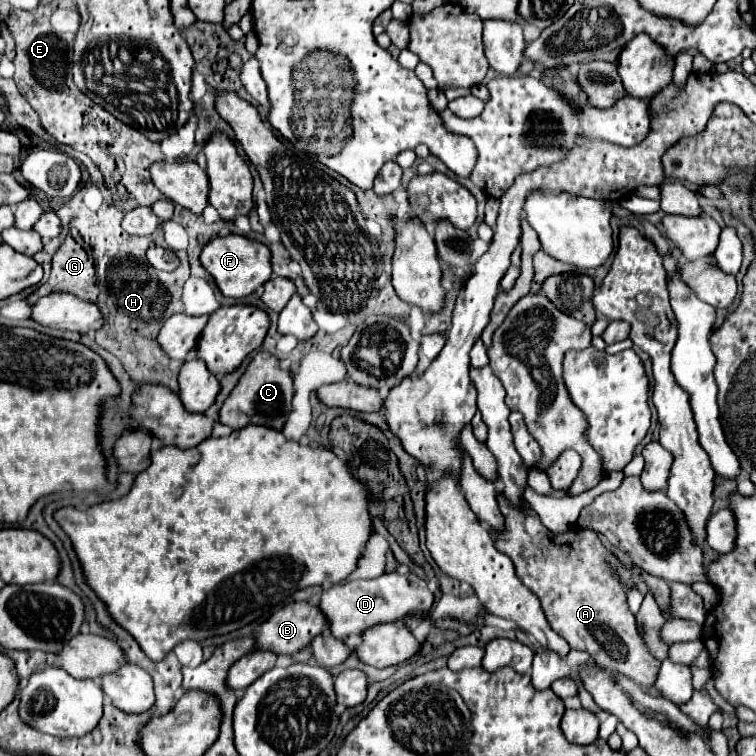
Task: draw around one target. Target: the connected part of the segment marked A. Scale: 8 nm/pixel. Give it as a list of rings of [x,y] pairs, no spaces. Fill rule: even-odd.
[[[500,494],[500,510],[504,510],[506,516],[506,530],[496,540],[496,548],[514,562],[516,576],[524,582],[524,586],[528,586],[540,598],[552,630],[560,634],[570,644],[570,648],[586,650],[596,662],[596,666],[608,672],[622,672],[640,686],[652,686],[660,664],[656,662],[656,658],[652,658],[652,654],[648,654],[648,650],[644,650],[644,646],[640,646],[640,638],[636,638],[636,618],[628,610],[626,590],[624,590],[624,584],[634,586],[630,570],[626,570],[618,562],[618,558],[612,556],[602,546],[596,532],[592,530],[574,528],[566,534],[552,534],[548,528],[542,526],[540,518],[526,502],[522,502],[520,506],[510,506],[510,502],[502,494]],[[610,566],[618,566],[622,582],[612,578]]]

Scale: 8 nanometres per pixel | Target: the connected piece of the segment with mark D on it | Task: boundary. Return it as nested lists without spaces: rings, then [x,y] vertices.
[[[390,572],[390,574],[382,574],[380,578],[374,578],[374,580],[354,580],[354,582],[346,582],[346,584],[338,584],[338,586],[334,584],[332,588],[322,592],[318,608],[328,620],[330,634],[336,638],[344,638],[341,640],[353,652],[360,645],[362,632],[368,626],[394,622],[394,620],[402,618],[404,614],[412,612],[414,608],[426,612],[426,610],[430,610],[432,602],[434,602],[434,596],[428,590],[426,580],[422,580],[414,574],[402,576],[402,574]]]

